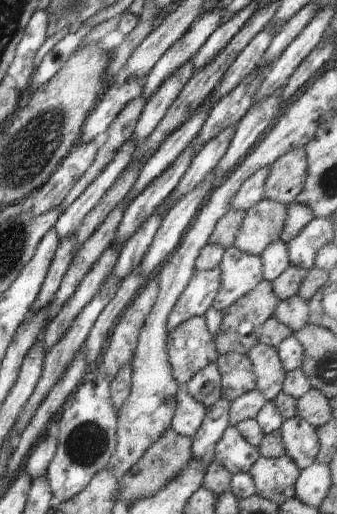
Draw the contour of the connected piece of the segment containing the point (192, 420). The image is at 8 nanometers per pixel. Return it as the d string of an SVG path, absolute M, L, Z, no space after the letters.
M178 389L176 395L177 407L175 415L173 415L171 428L173 428L179 435L193 438L195 432L205 417L207 408L193 399L185 389Z

